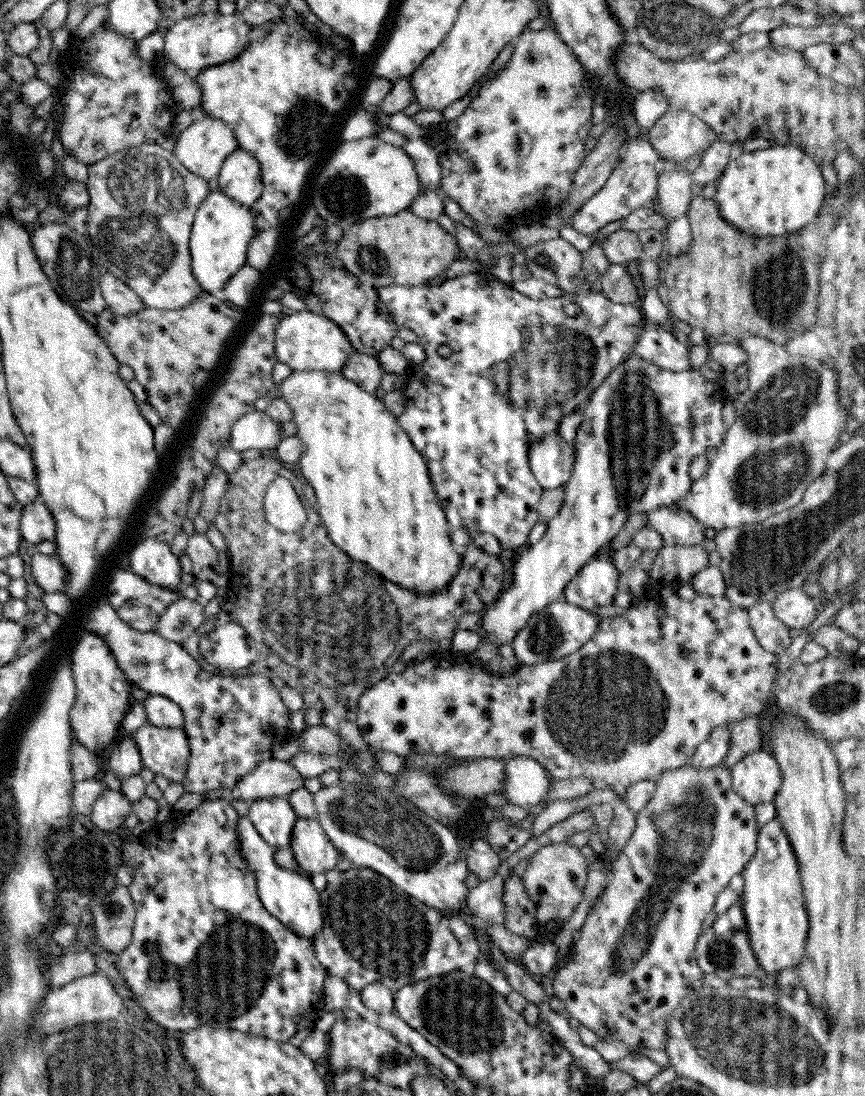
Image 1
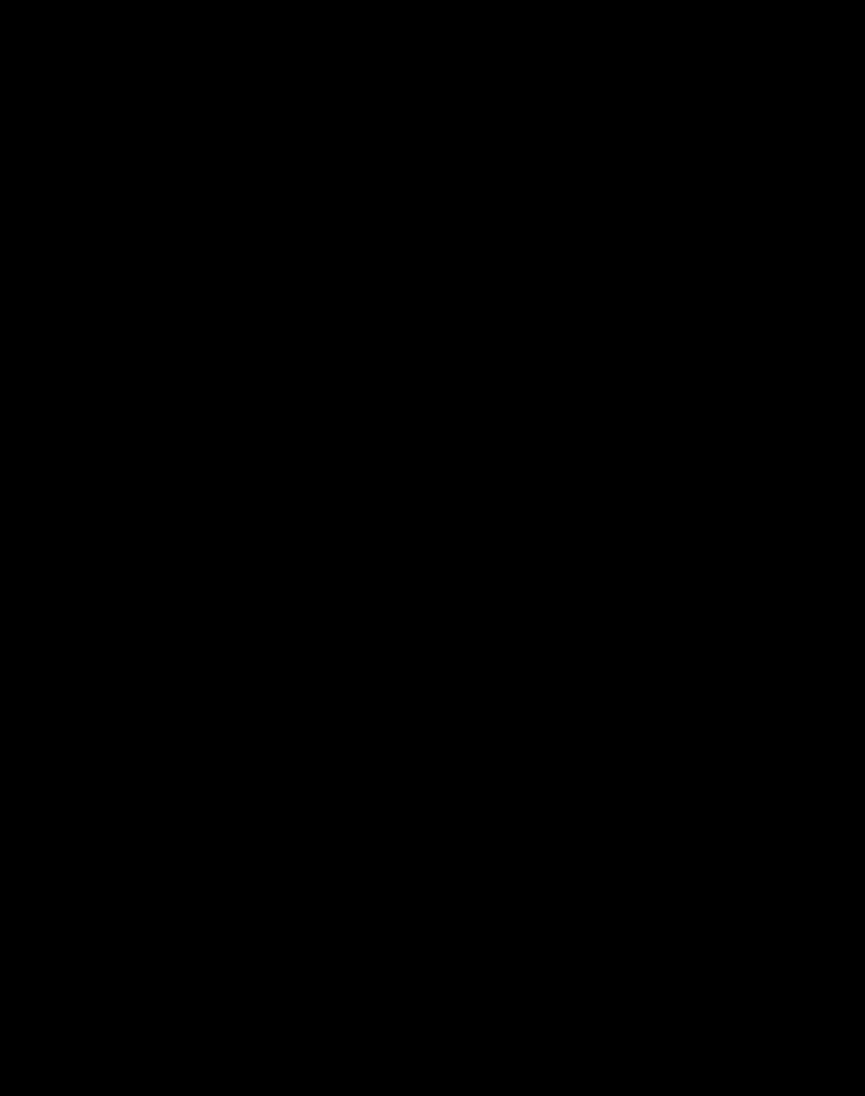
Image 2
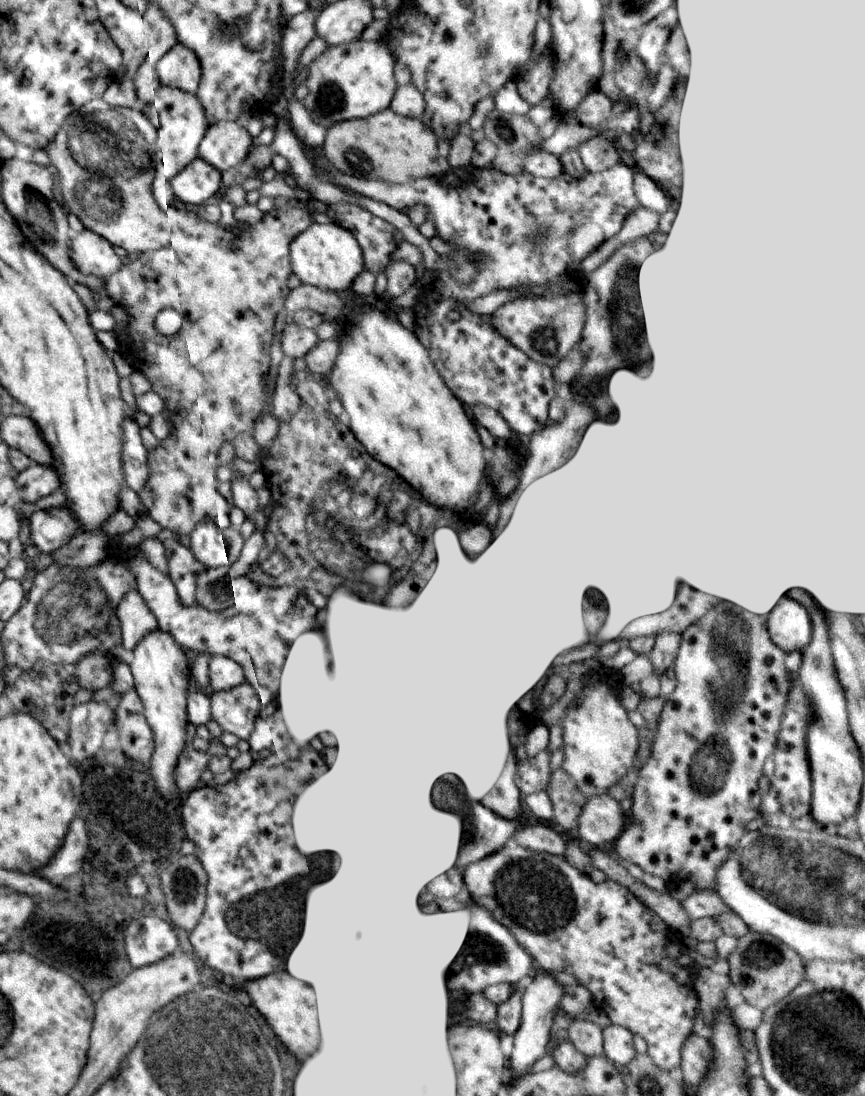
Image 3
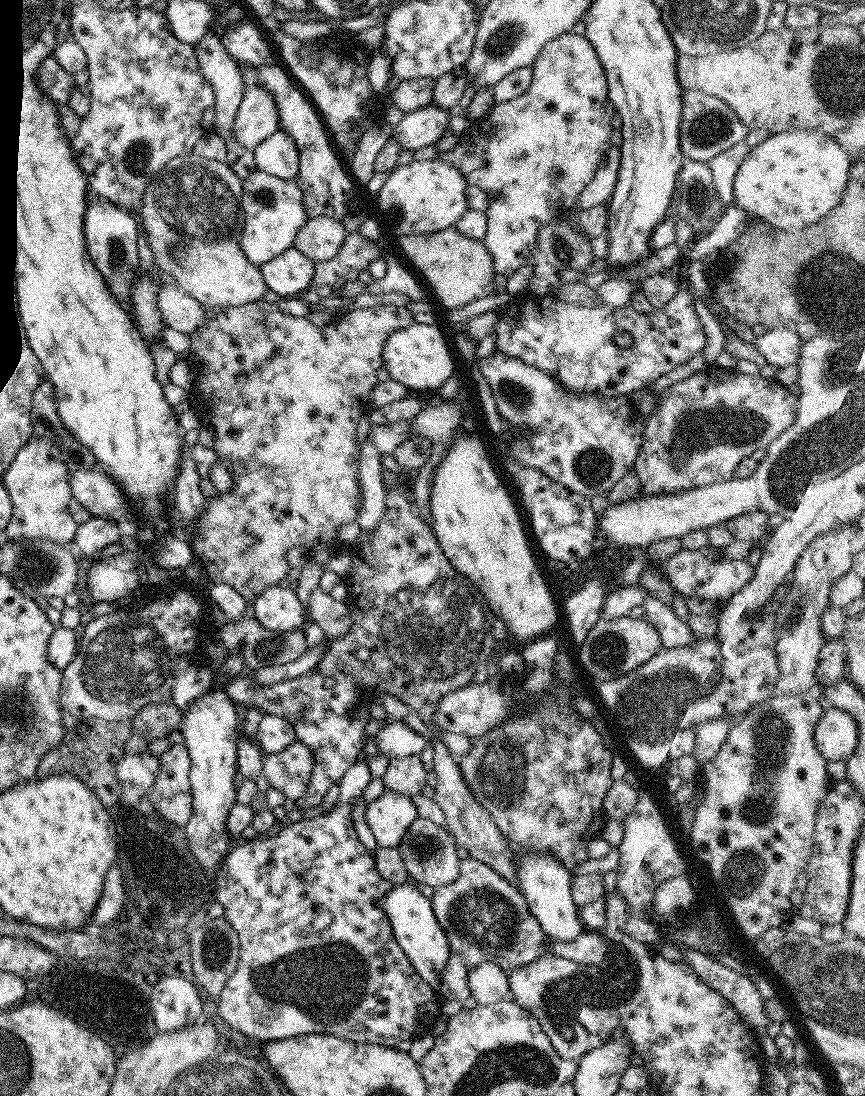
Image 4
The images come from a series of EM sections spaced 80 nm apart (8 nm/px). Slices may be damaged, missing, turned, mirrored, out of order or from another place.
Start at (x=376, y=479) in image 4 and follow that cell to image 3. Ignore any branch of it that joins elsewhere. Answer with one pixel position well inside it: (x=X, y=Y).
(x=287, y=402)

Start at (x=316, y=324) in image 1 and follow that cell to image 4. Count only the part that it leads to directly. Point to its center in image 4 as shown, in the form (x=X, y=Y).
(x=420, y=357)

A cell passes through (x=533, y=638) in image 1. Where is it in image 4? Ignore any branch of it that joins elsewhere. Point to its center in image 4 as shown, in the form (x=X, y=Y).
(x=613, y=649)

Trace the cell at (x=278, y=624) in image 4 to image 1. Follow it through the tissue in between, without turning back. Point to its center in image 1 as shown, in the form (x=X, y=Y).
(x=152, y=560)

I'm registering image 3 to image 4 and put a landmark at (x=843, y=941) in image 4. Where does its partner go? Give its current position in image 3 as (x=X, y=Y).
(x=814, y=833)

